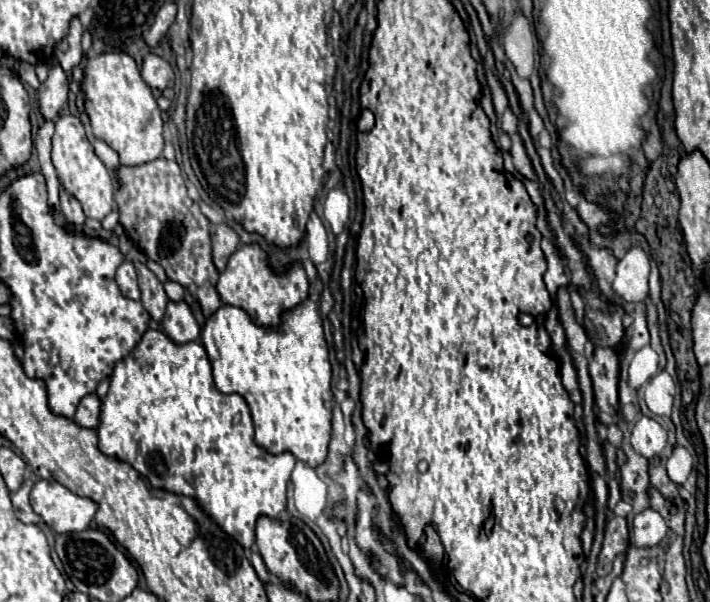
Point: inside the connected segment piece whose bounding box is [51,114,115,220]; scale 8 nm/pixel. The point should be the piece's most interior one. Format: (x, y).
(83, 175)

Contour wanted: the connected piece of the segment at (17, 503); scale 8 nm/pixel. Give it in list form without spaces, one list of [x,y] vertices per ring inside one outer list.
[[[25,480],[25,482],[21,484],[21,488],[11,496],[11,500],[13,500],[15,516],[17,516],[21,522],[25,522],[25,524],[37,524],[41,518],[37,518],[37,514],[31,510],[29,492],[31,492],[31,482]]]

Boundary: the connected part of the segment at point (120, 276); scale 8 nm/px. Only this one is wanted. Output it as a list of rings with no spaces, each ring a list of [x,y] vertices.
[[[125,260],[119,268],[117,268],[117,274],[115,274],[115,282],[119,286],[119,290],[123,292],[125,298],[133,298],[133,300],[139,300],[139,286],[137,286],[137,274],[135,274],[135,266],[133,262]]]

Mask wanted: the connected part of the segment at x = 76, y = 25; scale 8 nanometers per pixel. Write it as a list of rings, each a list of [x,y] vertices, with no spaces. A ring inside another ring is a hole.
[[[77,18],[77,22],[73,22],[69,34],[55,46],[55,56],[59,58],[59,64],[63,70],[73,70],[75,66],[79,66],[79,62],[83,58],[81,34],[83,34],[83,26]]]

